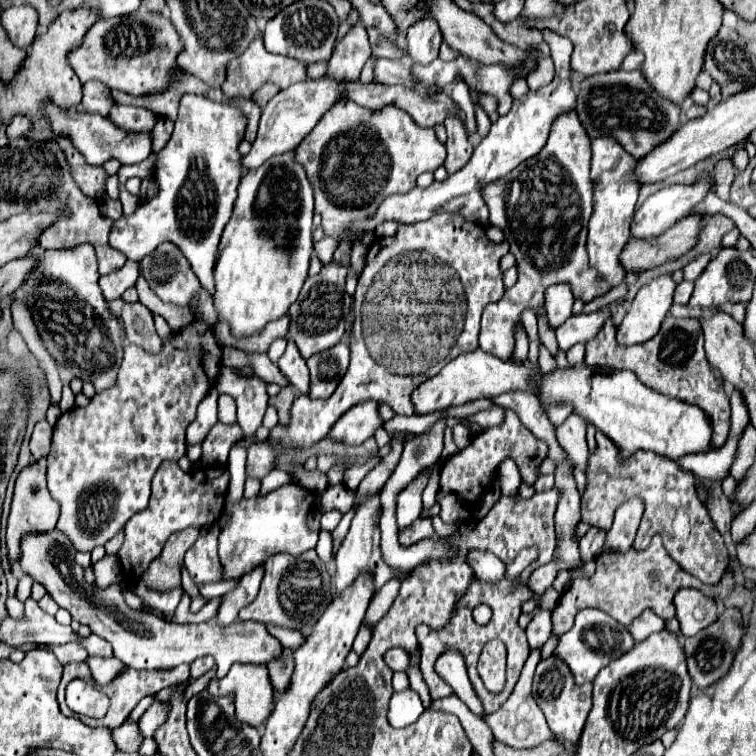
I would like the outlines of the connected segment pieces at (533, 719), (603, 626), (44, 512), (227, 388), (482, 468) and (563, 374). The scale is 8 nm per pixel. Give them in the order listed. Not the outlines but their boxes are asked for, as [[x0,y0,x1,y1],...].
[[483,648,552,748],[554,608,634,686],[6,458,60,562],[214,366,268,438],[440,410,548,506],[412,348,712,458]]

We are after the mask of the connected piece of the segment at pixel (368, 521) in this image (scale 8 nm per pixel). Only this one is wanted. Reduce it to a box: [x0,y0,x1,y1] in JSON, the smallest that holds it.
[334,496,394,594]

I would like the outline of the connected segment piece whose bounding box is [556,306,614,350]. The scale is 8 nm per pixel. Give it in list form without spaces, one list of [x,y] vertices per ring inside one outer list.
[[[604,306],[602,310],[592,312],[592,314],[570,316],[564,324],[560,324],[556,328],[558,346],[562,346],[562,350],[568,350],[576,342],[580,342],[580,344],[590,342],[592,338],[596,338],[602,324],[612,316],[612,310],[614,310],[614,306]]]

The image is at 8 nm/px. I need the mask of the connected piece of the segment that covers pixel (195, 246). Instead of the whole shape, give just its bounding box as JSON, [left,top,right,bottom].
[110,94,246,294]

